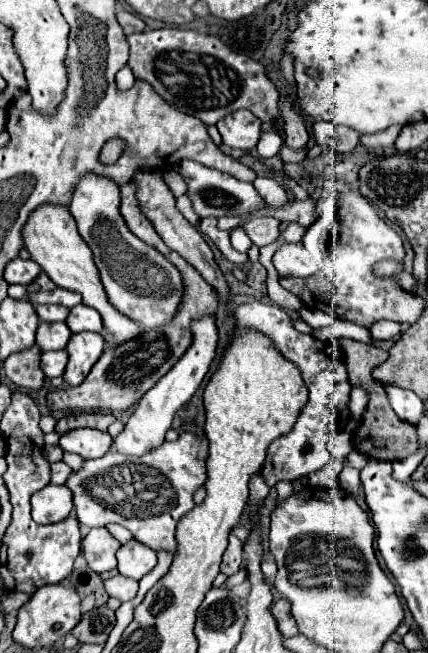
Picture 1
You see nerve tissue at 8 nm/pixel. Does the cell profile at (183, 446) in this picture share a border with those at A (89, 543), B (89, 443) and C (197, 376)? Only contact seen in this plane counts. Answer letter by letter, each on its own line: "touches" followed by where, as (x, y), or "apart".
A: touches (97, 526)
B: touches (98, 457)
C: touches (136, 455)

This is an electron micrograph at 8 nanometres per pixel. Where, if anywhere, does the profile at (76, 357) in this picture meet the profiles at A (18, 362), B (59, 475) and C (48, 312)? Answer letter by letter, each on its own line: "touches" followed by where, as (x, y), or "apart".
A: apart
B: apart
C: apart

